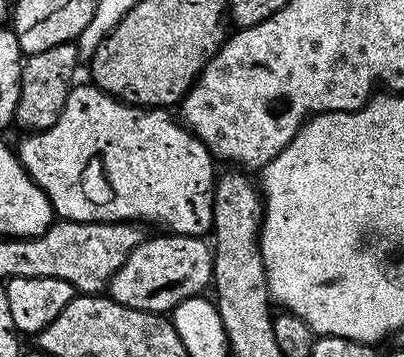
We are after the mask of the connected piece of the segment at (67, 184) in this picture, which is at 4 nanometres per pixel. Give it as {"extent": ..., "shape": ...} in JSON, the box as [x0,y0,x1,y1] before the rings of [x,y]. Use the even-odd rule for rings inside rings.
{"extent":[17,82,216,237],"shape":[[[93,82],[75,83],[68,94],[66,109],[60,114],[60,118],[48,130],[23,135],[22,145],[17,145],[18,161],[24,166],[24,170],[46,191],[46,196],[52,202],[55,217],[64,220],[79,220],[85,224],[95,222],[145,222],[147,225],[159,224],[159,229],[175,236],[205,237],[214,226],[214,185],[216,183],[216,161],[210,151],[200,142],[200,138],[194,135],[189,128],[183,126],[177,119],[174,120],[165,108],[139,108],[136,104],[126,104],[102,92]]]}

